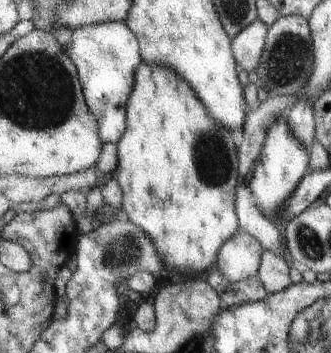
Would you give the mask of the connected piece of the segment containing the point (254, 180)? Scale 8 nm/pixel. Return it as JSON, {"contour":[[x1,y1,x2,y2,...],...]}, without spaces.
{"contour":[[286,114,280,115,276,119,274,125,270,125,266,139,262,145,259,158,251,171,249,178,246,180,248,188,252,191,255,199,255,205,261,215,271,221,280,231,282,237,282,245,284,245,284,253,282,257,284,261,291,265,293,263,290,251,286,247,286,225,290,219,286,219,286,201,290,201,290,197,294,195,294,189,300,179,305,176,306,169,309,168,309,153,305,146,292,133,290,133]]}

